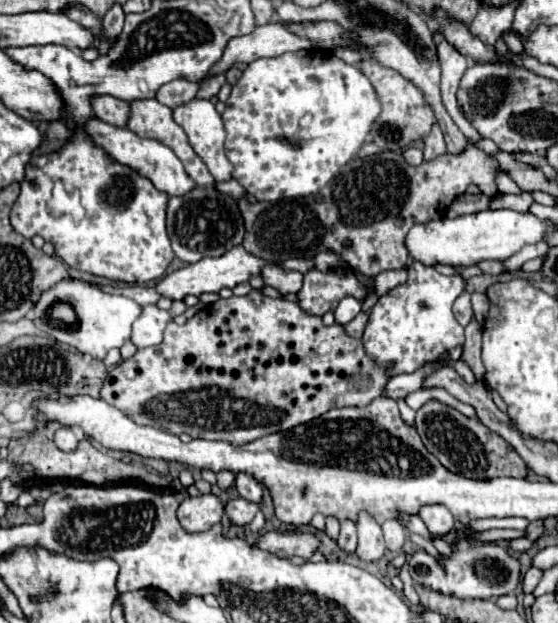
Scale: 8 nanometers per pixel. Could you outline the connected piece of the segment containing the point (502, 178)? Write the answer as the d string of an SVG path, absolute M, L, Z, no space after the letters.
M506 174L497 175L496 184L500 193L521 194L522 192Z

